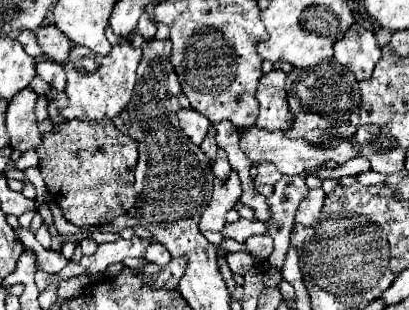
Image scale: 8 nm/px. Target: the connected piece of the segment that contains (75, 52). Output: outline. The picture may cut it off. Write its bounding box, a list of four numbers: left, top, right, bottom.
[61,25,143,120]

